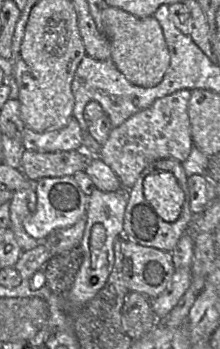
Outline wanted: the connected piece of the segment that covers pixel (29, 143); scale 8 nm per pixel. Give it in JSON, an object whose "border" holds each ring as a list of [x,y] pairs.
{"border":[[[71,117],[61,129],[36,132],[25,127],[21,142],[25,149],[31,151],[76,151],[82,146],[82,131],[78,121]]]}

